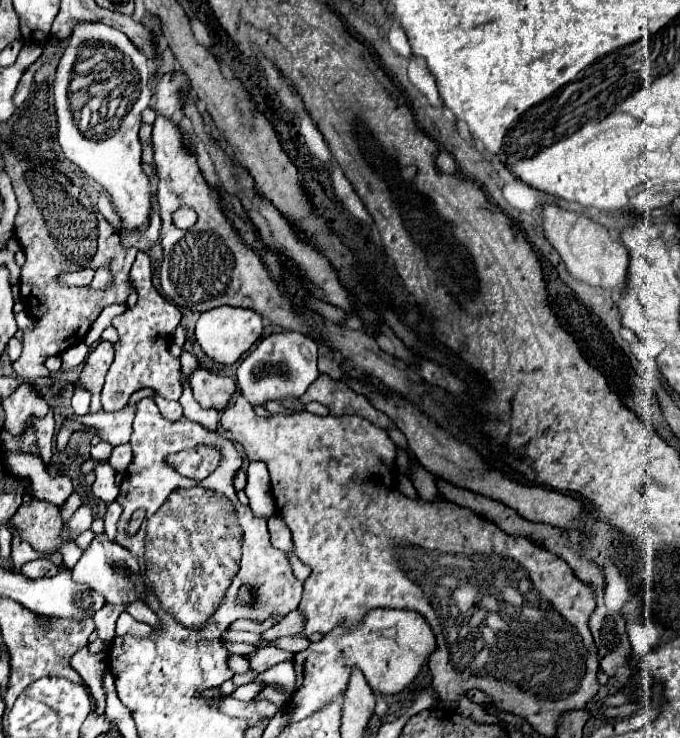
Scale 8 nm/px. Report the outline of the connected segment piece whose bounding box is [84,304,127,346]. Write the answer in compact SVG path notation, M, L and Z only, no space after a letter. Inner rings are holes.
M112 304L105 307L96 321L91 325L84 342L86 342L88 346L92 346L94 343L98 342L102 332L111 325L112 319L124 313L126 310L126 304Z

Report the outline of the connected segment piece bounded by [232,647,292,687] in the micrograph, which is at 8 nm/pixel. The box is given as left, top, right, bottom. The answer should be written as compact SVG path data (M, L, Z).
M276 647L258 649L256 655L252 655L252 659L250 659L250 671L248 671L248 673L242 673L242 675L234 675L232 681L234 681L234 685L238 687L244 685L244 683L250 683L250 681L254 681L256 675L264 673L264 671L270 669L272 665L282 663L282 661L286 661L286 659L292 659L292 653L282 651L282 649L276 649Z

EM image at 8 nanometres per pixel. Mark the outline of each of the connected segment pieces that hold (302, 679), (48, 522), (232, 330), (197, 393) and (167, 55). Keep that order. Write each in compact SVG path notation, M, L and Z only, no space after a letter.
M374 609L354 629L338 625L320 641L312 641L308 649L294 655L296 683L288 701L290 721L302 721L322 709L336 695L342 695L350 677L350 667L358 665L368 685L384 695L400 693L420 673L422 663L436 649L436 639L422 615L406 609Z
M32 491L24 497L22 507L12 517L12 525L16 527L14 535L20 535L28 541L36 551L54 551L58 549L64 555L64 565L74 567L80 559L80 549L76 543L64 543L60 539L62 517L58 507L46 501L38 501Z
M216 307L200 315L196 323L196 343L202 347L202 351L216 363L232 365L236 363L262 335L262 317L250 309L240 307Z
M196 369L192 373L190 387L194 391L194 399L202 409L216 409L216 411L224 411L236 391L234 379L214 375L204 369Z
M167 47L162 53L162 62L156 69L156 72L160 75L174 70L174 56L171 54L171 50Z

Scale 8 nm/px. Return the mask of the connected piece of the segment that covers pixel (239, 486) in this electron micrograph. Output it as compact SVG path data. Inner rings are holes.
M235 443L235 446L236 446L236 449L240 452L242 459L243 459L241 468L240 470L238 470L238 473L236 474L236 477L234 479L234 487L237 491L240 491L240 490L243 490L246 486L246 483L247 483L246 472L247 472L247 468L248 468L250 461L246 457L241 446L238 445L237 443Z

